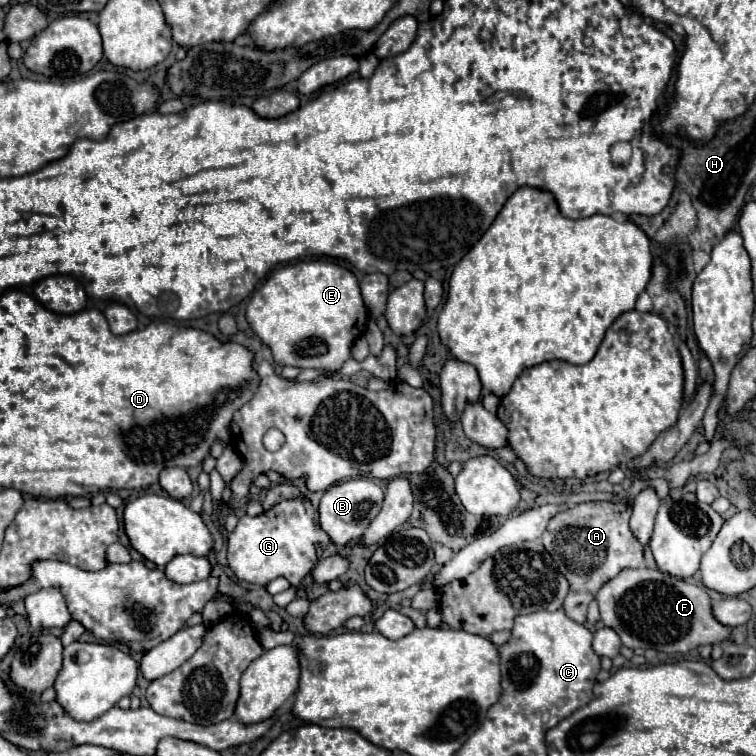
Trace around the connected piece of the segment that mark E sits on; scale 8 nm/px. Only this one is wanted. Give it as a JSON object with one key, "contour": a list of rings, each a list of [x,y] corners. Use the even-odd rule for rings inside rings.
{"contour":[[[296,261],[278,267],[264,281],[246,307],[246,319],[258,337],[272,349],[278,363],[296,365],[302,369],[340,369],[342,363],[350,359],[352,343],[366,331],[368,309],[362,301],[358,279],[350,269],[344,269],[332,261]]]}

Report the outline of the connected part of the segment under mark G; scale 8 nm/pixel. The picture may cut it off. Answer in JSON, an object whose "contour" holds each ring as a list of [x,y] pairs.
{"contour":[[[306,497],[282,501],[258,517],[242,517],[228,537],[228,567],[246,583],[268,585],[282,575],[292,587],[300,587],[318,561],[314,543],[326,547],[328,541],[328,535],[314,525],[314,507]]]}

